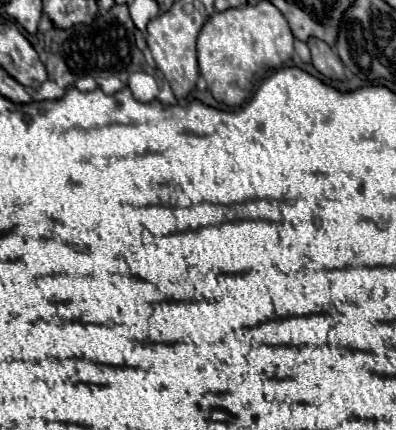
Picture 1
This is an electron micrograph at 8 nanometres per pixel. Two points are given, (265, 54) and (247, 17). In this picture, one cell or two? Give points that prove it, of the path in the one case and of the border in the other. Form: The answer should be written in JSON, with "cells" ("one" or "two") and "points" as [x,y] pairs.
{"cells":"one","points":[[268,51]]}

